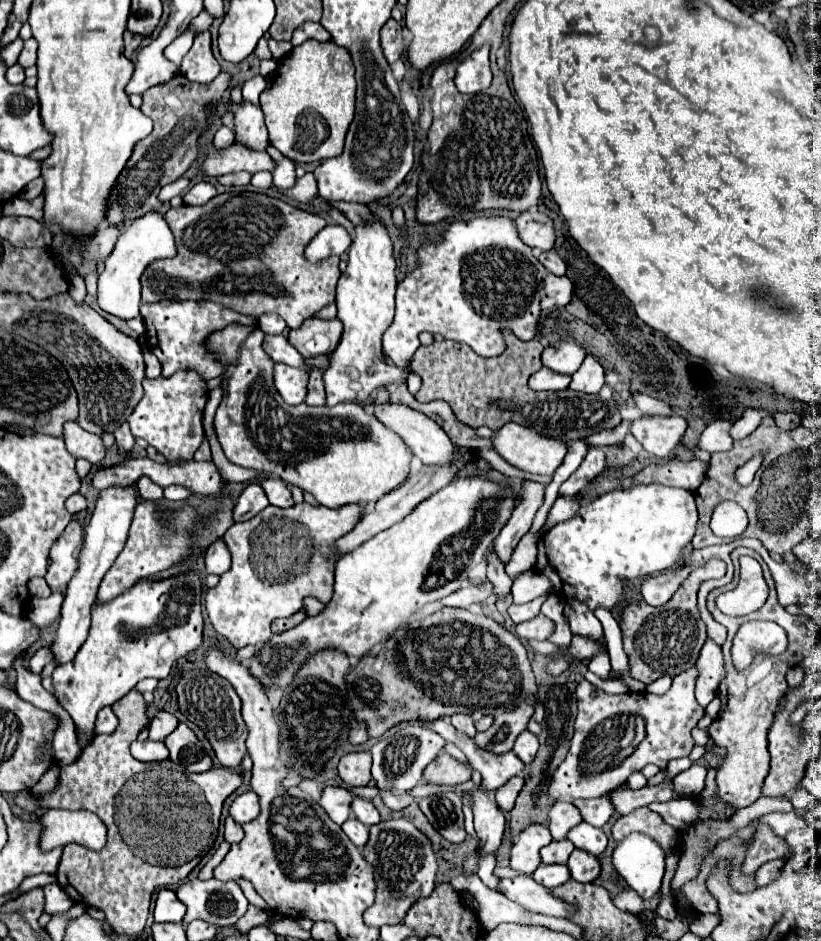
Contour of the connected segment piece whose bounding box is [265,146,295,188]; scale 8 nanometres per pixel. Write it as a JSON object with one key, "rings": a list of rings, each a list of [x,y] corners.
{"rings":[[[269,146],[269,148],[265,148],[265,152],[269,154],[269,156],[273,156],[273,160],[275,160],[275,168],[273,168],[273,184],[277,186],[277,188],[291,188],[293,184],[295,184],[295,164],[289,160],[289,158],[285,158],[277,148],[273,148],[273,146]]]}

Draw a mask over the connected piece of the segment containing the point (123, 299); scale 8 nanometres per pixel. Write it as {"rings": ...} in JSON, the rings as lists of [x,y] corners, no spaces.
{"rings":[[[149,212],[139,220],[133,220],[117,238],[117,244],[109,258],[105,260],[105,270],[99,274],[99,290],[97,290],[97,306],[123,320],[131,320],[139,316],[139,304],[141,304],[141,274],[147,268],[151,260],[159,258],[171,258],[175,256],[175,244],[171,230],[167,228],[167,222],[163,220],[163,214]]]}

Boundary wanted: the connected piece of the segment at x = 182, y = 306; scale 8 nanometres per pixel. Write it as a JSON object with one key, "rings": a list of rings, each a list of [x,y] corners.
{"rings":[[[161,300],[161,302],[153,302],[153,304],[141,304],[141,318],[145,322],[145,334],[147,340],[151,342],[151,346],[155,348],[155,338],[157,338],[157,348],[155,356],[161,360],[163,364],[163,376],[171,376],[175,370],[183,370],[183,368],[195,368],[195,372],[199,372],[205,380],[217,378],[221,376],[221,372],[225,370],[223,362],[219,364],[219,360],[215,360],[213,352],[209,348],[205,348],[207,338],[225,328],[227,324],[243,324],[243,326],[253,326],[257,324],[255,316],[245,316],[239,312],[233,312],[217,302],[211,300]]]}

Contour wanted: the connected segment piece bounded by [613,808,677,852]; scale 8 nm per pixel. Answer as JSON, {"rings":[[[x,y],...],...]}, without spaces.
{"rings":[[[637,808],[637,810],[621,816],[613,826],[615,842],[619,842],[623,836],[627,836],[631,832],[643,832],[643,834],[655,838],[665,848],[665,852],[669,852],[675,846],[677,830],[673,830],[659,814],[651,812],[649,808]]]}

